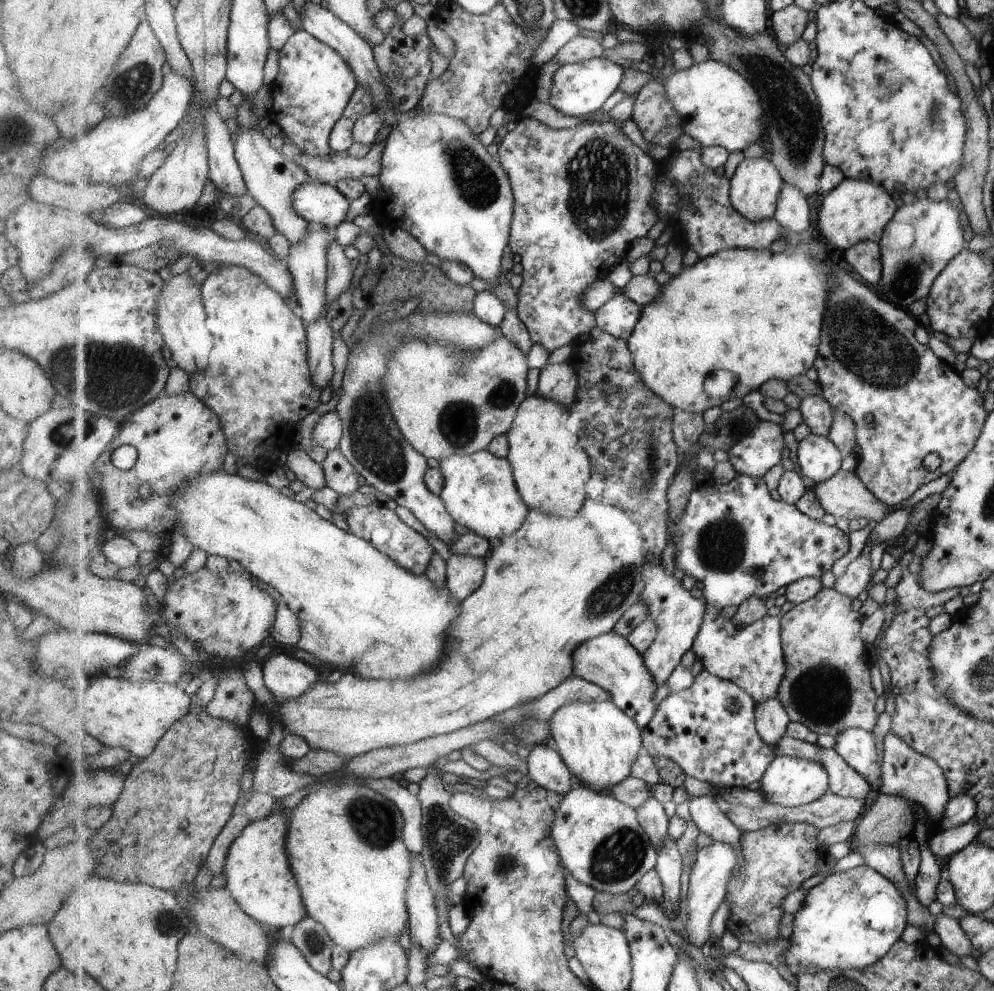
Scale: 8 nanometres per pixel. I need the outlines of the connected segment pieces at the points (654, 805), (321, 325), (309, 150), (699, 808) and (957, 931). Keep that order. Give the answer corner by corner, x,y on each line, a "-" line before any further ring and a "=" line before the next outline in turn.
649,799
642,807
639,822
646,829
651,842
660,849
666,839
670,838
670,818
665,812
663,803
656,799
=
327,313
306,327
310,371
314,383
320,389
327,388
333,380
333,328
=
303,28
280,49
280,71
271,85
273,108
269,115
303,154
326,157
333,152
330,134
358,86
355,71
345,57
=
715,794
693,797
689,800
689,810
691,818
701,832
715,841
723,841
735,848
742,848
743,832
727,813
721,812
=
943,914
936,915
933,932
940,938
940,946
943,946
959,958
976,954
968,936
961,930
955,919

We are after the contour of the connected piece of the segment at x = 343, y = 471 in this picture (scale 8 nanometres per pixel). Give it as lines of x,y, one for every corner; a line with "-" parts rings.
339,447
329,451
328,457
322,462
322,465
326,472
327,486
340,495
349,496
357,492
360,474

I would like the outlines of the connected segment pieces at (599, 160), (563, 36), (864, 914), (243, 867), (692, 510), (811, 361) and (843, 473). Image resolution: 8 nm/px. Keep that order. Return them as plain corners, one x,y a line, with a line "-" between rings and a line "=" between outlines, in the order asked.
519,117
517,123
515,129
509,131
504,136
501,144
498,144
498,158
509,173
516,198
514,222
510,232
511,238
508,250
519,254
522,258
521,264
524,266
524,271
521,273
524,276
524,283
519,289
520,303
517,308
518,315
527,325
532,341
544,346
551,353
559,350
565,344
574,345
578,336
590,333
592,328
597,326
598,315
582,305
582,294
591,283
607,278
610,268
625,261
625,256
627,256
627,252
631,248
631,242
637,240
637,238
647,236
647,232
659,222
660,214
654,204
653,194
656,191
656,177
658,176
660,163
647,154
645,150
641,150
621,130
621,127
615,127
615,122
612,122
612,118
610,118
609,122
587,121
566,129
551,128
551,126
547,126
547,124
543,124
543,122
530,117
=
558,18
551,26
548,37
535,51
534,63
540,67
549,62
568,42
579,35
581,28
574,20
=
859,865
846,871
827,875
809,890
800,909
794,914
791,946
784,952
785,964
797,975
808,968
816,969
862,969
875,964
901,936
905,922
905,896
893,881
883,878
874,868
=
283,809
253,820
240,832
228,850
223,867
225,888
241,908
256,921
280,930
299,924
308,914
297,876
288,855
288,836
291,810
=
737,475
730,483
720,485
714,478
701,483
691,493
686,515
680,520
680,539
676,565
685,574
703,584
705,602
716,605
738,606
753,596
760,596
771,602
775,591
781,586
805,577
820,577
829,572
837,560
841,560
851,550
851,538
837,526
828,526
822,521
813,520
799,510
795,504
777,501
762,477
=
814,241
813,243
787,244
787,247
780,253
772,252
771,249
725,249
709,255
705,258
699,258
698,261
690,267
681,267
681,272
673,276
664,285
662,293
647,306
643,307
642,315
628,339
628,345
634,356
634,361
640,375
643,377
645,384
655,394
663,397
676,410
702,413
713,406
721,407
725,400
711,396
704,387
705,379
713,372
728,370
737,375
737,381
733,392
729,394
729,399
742,399
745,395
753,390
759,391
760,388
769,379
781,379
790,381
796,376
805,374
807,370
814,367
815,361
820,353
820,344
823,334
823,321
825,320
828,300
832,288
837,285
834,282
834,264
829,260
829,256
821,249
821,246
=
840,470
835,476
829,480
816,483
813,488
821,504
825,510
835,516
835,518
845,517
849,521
853,519
866,518
879,522
883,514
891,512
889,506
882,503
871,490
869,490
865,483
857,476
855,471

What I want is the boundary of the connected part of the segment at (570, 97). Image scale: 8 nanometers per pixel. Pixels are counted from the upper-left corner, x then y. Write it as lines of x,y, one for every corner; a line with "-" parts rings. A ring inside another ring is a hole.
595,57
580,63
562,64
561,68
559,68
553,76
551,94
547,100
548,102
545,103
552,105
567,115
583,116
583,114
595,112
595,110
599,110
601,106
607,102
607,98
621,86
623,74
625,74
625,67
605,57

